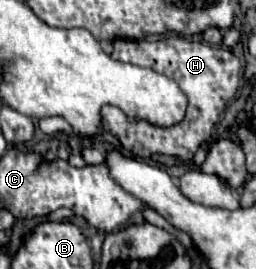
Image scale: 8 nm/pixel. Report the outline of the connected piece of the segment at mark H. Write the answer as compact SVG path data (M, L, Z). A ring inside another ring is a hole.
M170 37L170 39L164 39L164 41L144 41L144 39L140 39L140 41L128 41L128 39L116 39L114 41L112 57L120 59L124 63L134 63L134 65L140 65L140 67L150 67L150 69L154 69L154 71L158 71L158 73L174 79L180 85L180 89L188 95L188 111L186 111L184 121L180 121L178 125L168 127L168 129L154 127L154 125L150 125L146 121L130 119L130 117L126 117L116 107L102 107L104 129L110 131L112 135L116 135L120 139L122 147L128 149L136 159L150 157L152 153L162 153L162 155L174 155L174 157L178 157L182 161L190 161L192 155L196 153L196 149L204 141L210 141L214 125L220 119L220 113L226 109L228 99L232 99L236 95L236 89L238 89L238 83L240 83L240 61L234 57L234 53L230 49L212 47L208 43L190 43L190 41L182 39L182 37Z

